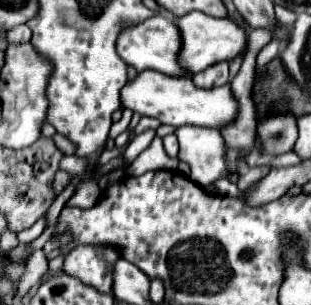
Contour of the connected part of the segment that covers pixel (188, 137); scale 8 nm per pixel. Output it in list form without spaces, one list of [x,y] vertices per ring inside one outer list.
[[[193,126],[177,128],[179,160],[191,166],[191,178],[199,186],[209,186],[217,178],[229,178],[237,184],[238,176],[227,170],[225,140],[219,130],[197,130]]]

